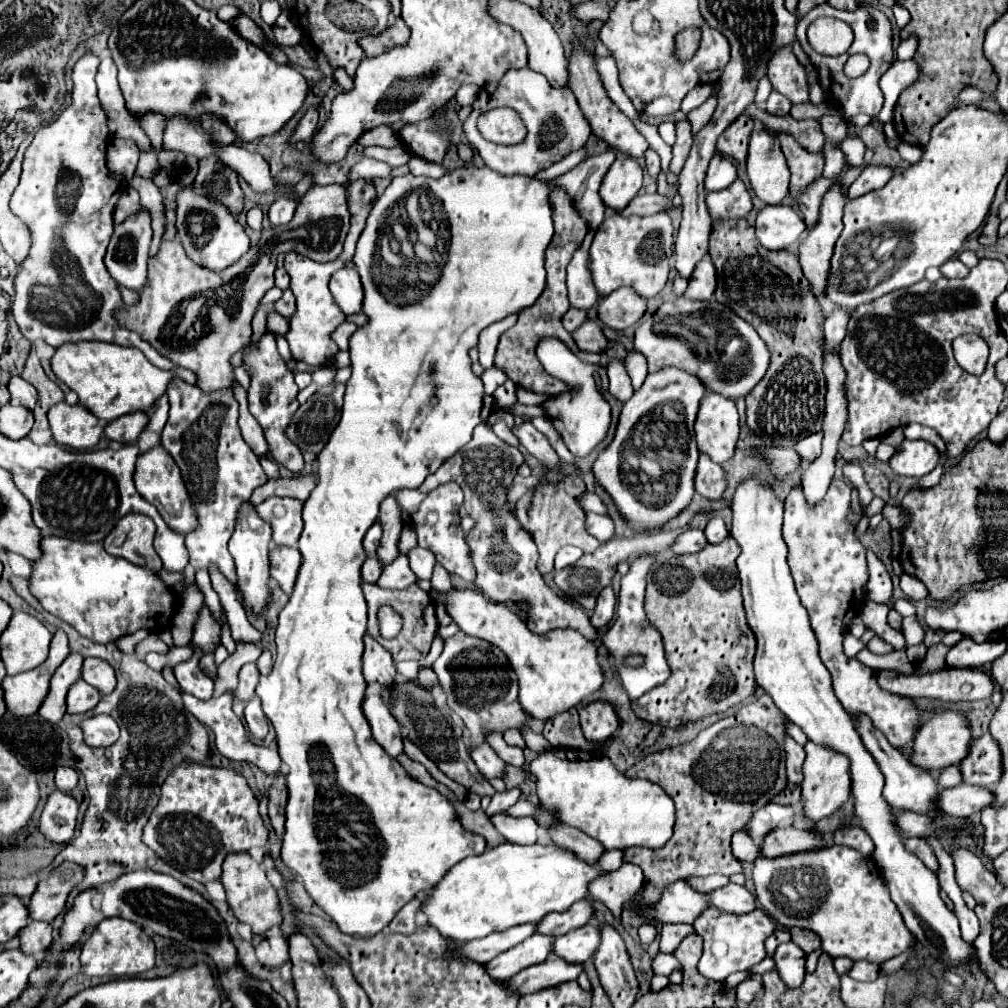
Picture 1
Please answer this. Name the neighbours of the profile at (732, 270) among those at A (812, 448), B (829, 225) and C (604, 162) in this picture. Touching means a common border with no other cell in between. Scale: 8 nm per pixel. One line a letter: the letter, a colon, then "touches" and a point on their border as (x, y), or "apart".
A: touches (806, 436)
B: touches (807, 280)
C: apart

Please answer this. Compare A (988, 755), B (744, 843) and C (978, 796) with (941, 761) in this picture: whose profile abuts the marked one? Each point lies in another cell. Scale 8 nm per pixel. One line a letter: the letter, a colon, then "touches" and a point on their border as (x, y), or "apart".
A: touches (967, 752)
B: apart
C: apart

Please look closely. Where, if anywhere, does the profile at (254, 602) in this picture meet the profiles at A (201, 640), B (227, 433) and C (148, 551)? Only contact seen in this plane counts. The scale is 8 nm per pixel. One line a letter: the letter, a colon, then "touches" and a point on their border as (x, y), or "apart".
A: apart
B: touches (228, 542)
C: apart

